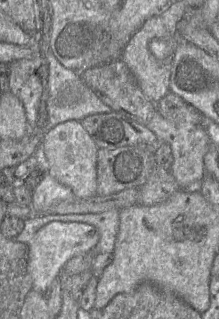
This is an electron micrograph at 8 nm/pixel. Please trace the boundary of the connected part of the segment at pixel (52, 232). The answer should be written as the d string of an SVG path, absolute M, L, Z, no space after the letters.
M54 221L40 228L28 243L28 268L33 289L44 294L62 274L66 263L74 256L92 251L99 241L97 229L86 223Z

